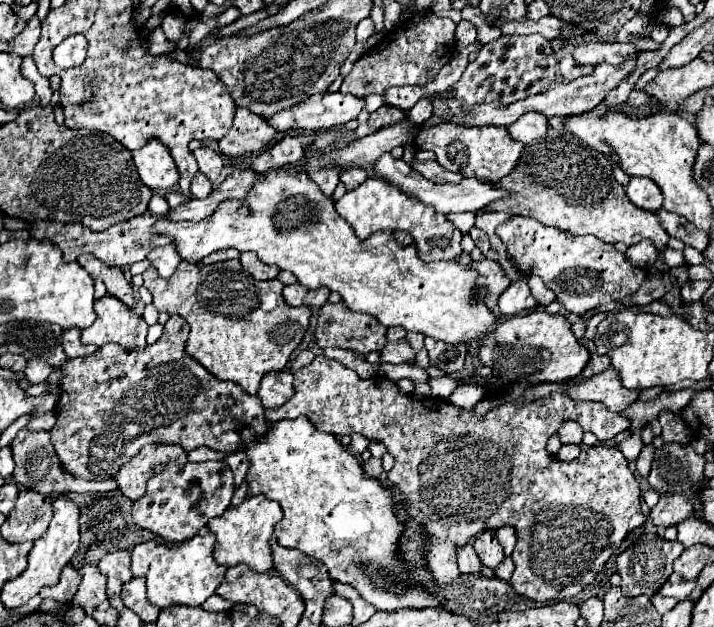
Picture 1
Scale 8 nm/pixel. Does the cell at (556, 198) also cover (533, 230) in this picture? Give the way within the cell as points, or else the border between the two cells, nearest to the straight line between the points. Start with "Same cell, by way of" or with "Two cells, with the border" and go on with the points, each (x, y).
Two cells, with the border (512, 216), (520, 215), (535, 218), (544, 226), (565, 230), (575, 237), (591, 236), (602, 240), (602, 242), (615, 245)

